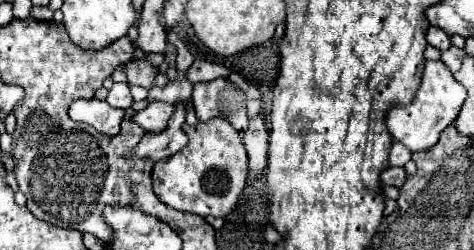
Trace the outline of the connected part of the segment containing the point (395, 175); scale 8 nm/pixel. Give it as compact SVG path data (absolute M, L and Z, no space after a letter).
M389 167L389 169L383 171L381 179L383 179L385 185L393 185L393 187L401 189L403 183L405 183L405 179L407 179L407 173L405 173L403 167Z

